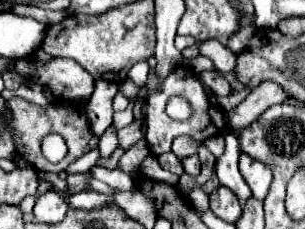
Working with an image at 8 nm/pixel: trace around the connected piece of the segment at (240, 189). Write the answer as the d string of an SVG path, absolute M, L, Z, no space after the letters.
M227 132L227 136L225 136L225 154L215 160L215 174L217 174L217 178L223 186L233 190L237 194L237 198L241 202L245 202L245 200L251 198L251 190L245 184L243 176L239 174L239 168L237 168L239 154L241 152L239 152L239 146L237 146L235 132Z

